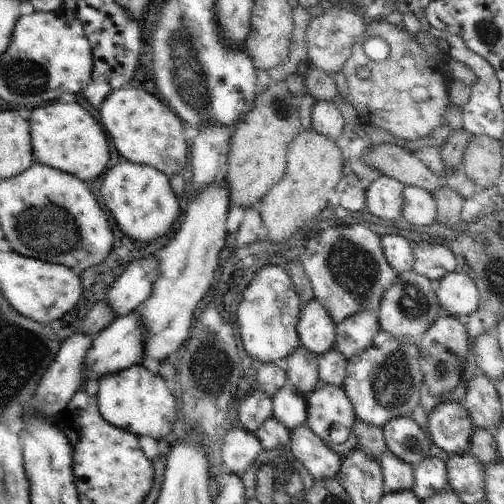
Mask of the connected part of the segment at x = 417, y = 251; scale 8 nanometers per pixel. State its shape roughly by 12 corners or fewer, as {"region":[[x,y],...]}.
{"region":[[415,242],[413,270],[434,283],[457,270],[445,243]]}

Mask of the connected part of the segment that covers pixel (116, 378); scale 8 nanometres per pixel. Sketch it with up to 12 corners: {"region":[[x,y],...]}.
{"region":[[133,364],[104,376],[100,414],[154,440],[176,420],[172,385]]}

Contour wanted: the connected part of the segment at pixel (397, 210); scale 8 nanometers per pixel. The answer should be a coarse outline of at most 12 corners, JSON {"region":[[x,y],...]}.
{"region":[[376,178],[366,188],[366,210],[402,220],[404,185]]}

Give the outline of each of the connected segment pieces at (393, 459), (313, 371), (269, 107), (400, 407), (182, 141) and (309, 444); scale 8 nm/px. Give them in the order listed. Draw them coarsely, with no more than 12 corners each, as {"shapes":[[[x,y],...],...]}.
{"shapes":[[[390,449],[380,456],[384,492],[412,490],[414,466]],[[301,343],[285,361],[287,380],[307,395],[321,383],[317,357]],[[286,80],[234,124],[229,208],[260,202],[302,129]],[[378,331],[342,387],[360,422],[383,429],[426,387],[419,346]],[[124,85],[102,128],[123,158],[170,178],[186,166],[186,125],[162,99]],[[307,423],[291,431],[292,456],[315,482],[338,477],[341,456]]]}

